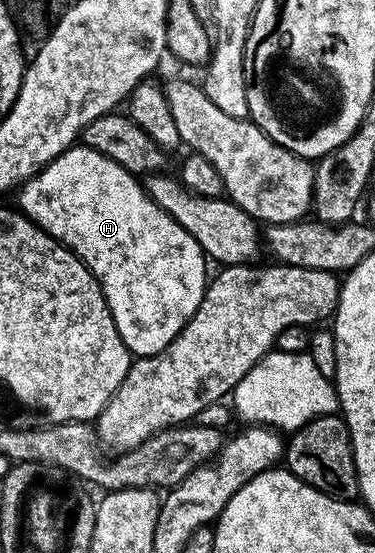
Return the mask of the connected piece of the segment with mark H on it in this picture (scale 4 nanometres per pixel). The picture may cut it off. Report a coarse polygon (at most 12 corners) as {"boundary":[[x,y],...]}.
{"boundary":[[83,144],[20,213],[102,288],[133,355],[167,348],[206,255],[122,164]]}

